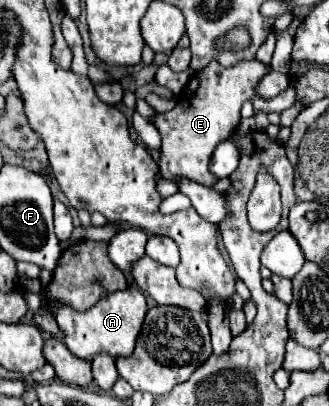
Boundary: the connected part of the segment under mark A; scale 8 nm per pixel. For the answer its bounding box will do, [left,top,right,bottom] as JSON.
[56,286,148,358]

